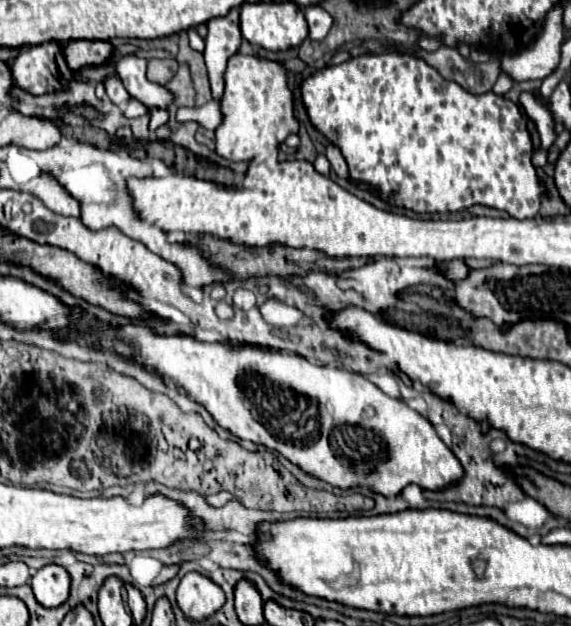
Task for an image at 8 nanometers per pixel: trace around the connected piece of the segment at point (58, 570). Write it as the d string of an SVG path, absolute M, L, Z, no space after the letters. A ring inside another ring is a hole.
M45 565L31 577L31 589L43 607L59 607L69 599L69 573L59 565Z

